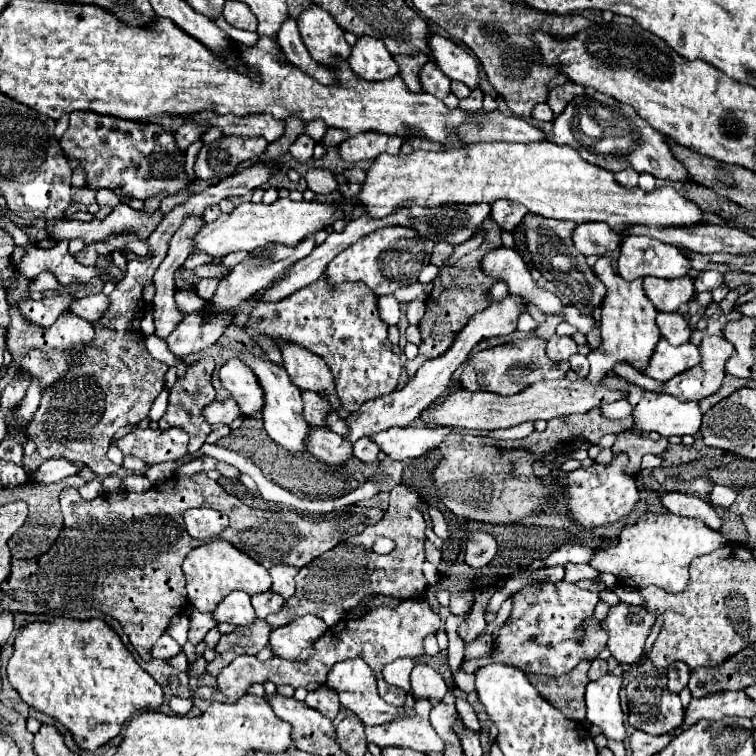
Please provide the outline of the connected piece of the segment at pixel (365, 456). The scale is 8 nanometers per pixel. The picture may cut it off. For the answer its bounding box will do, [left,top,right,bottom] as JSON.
[354,437,380,463]

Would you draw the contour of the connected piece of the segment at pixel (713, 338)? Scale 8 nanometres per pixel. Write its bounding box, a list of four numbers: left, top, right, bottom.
[664,335,734,401]

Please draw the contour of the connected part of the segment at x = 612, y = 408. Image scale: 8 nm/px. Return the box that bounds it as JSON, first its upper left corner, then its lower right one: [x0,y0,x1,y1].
[600,399,632,419]

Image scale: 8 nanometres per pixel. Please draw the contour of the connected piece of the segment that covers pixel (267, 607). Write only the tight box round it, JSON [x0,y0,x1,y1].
[252,591,284,619]

